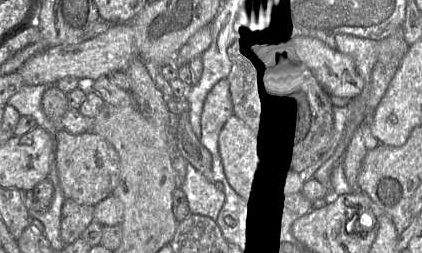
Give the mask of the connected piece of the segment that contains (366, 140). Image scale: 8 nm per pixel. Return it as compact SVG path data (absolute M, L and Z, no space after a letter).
M370 122L360 124L351 137L341 163L352 192L361 192L358 188L357 176L362 161L367 152L376 148L379 144L379 141L371 133Z

